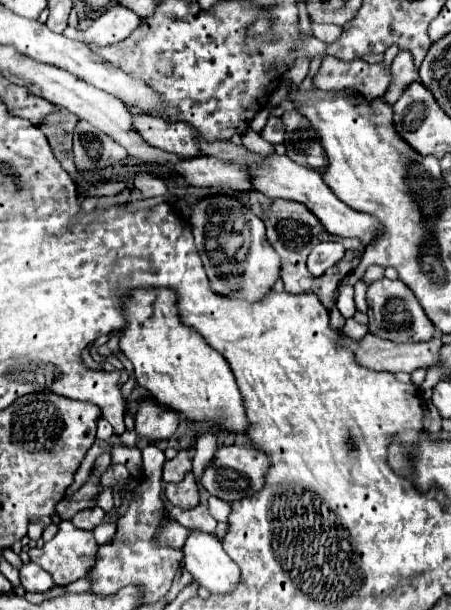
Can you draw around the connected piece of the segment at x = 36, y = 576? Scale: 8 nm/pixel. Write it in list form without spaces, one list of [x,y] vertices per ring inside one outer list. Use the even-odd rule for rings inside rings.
[[[27,563],[19,569],[19,573],[21,573],[21,585],[25,587],[25,591],[49,593],[55,587],[55,583],[51,581],[51,575],[39,565]]]

